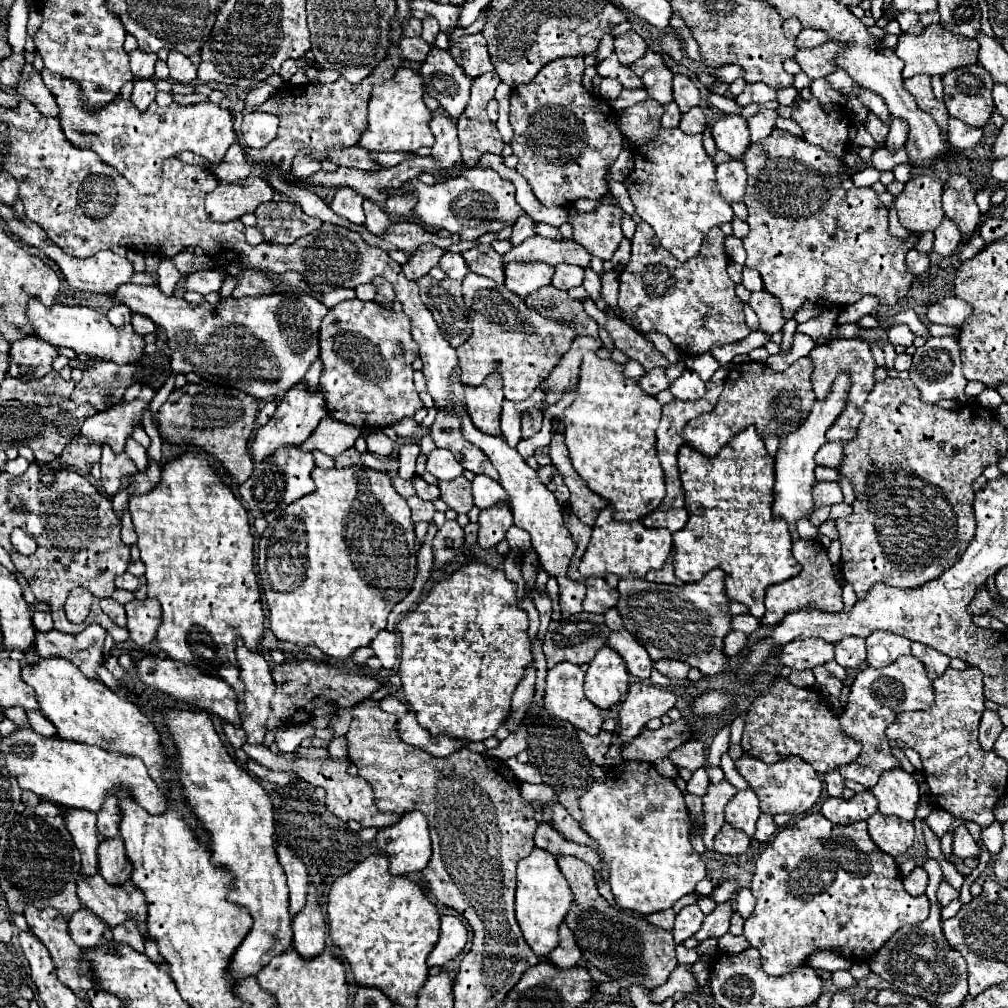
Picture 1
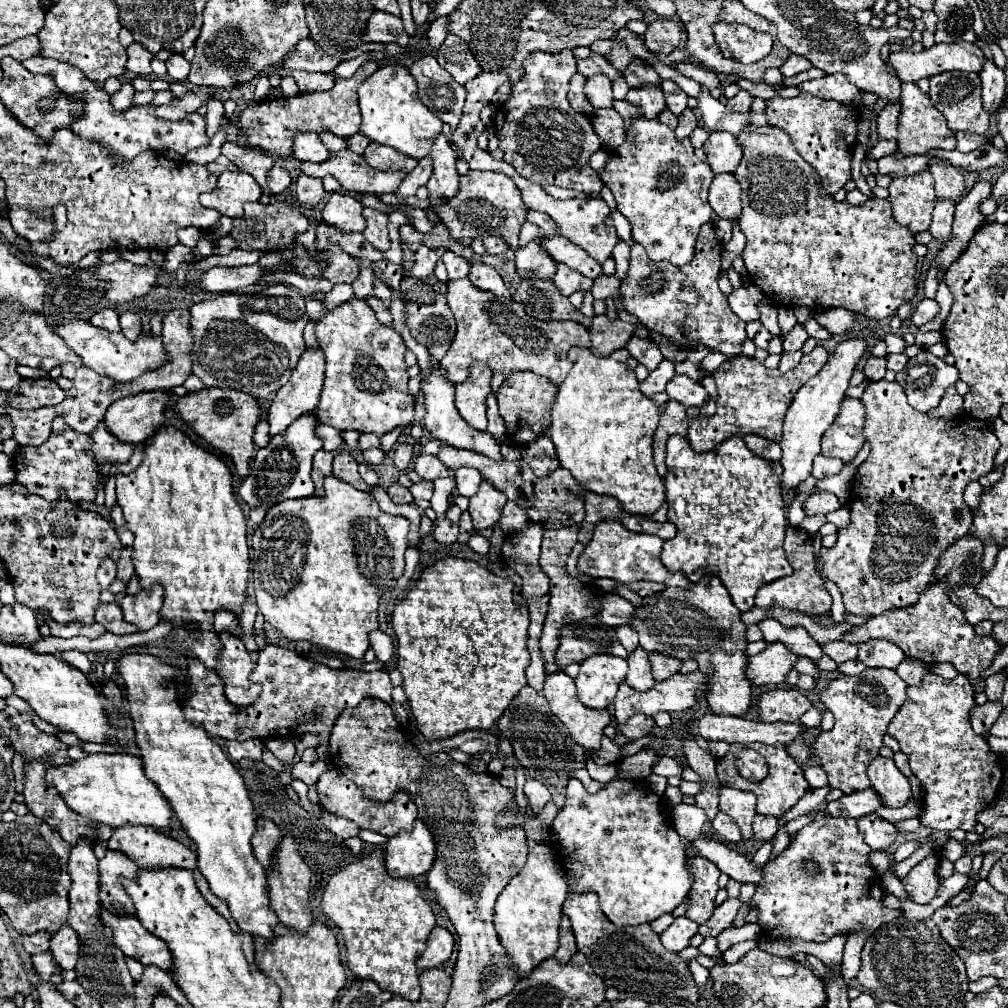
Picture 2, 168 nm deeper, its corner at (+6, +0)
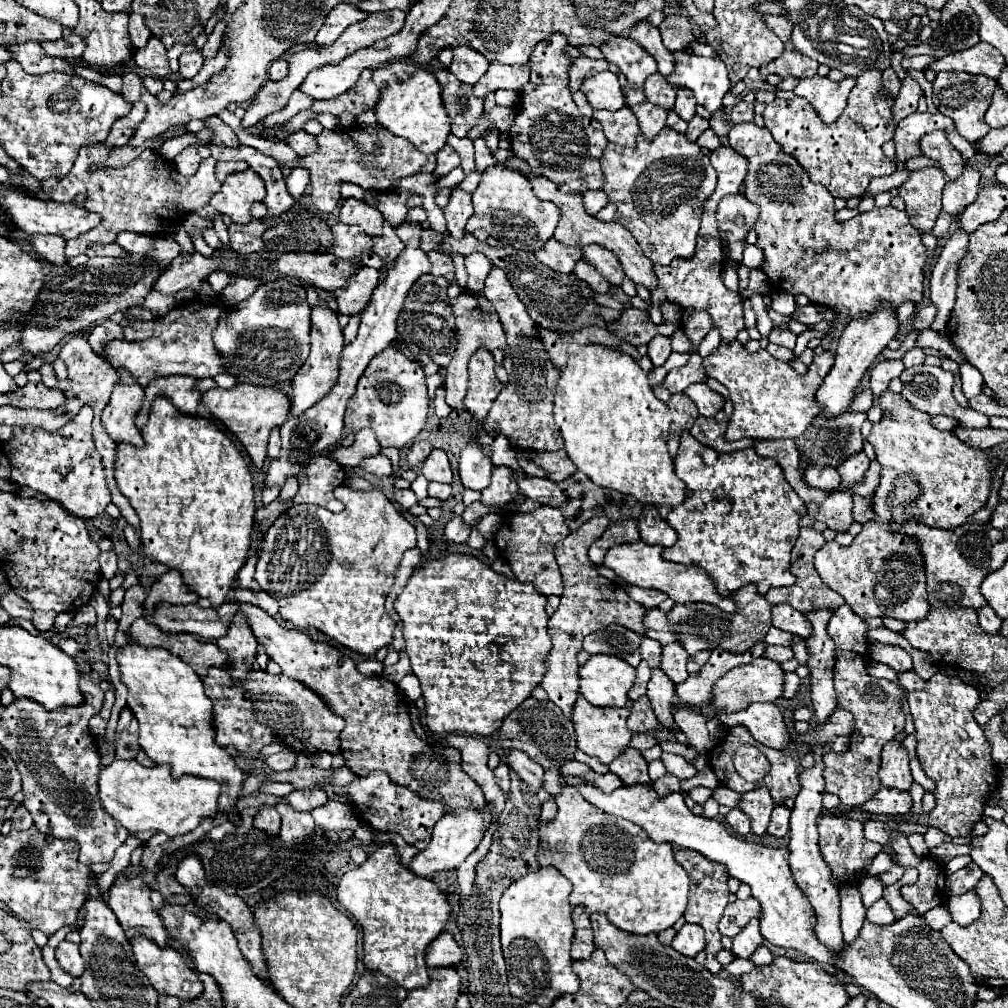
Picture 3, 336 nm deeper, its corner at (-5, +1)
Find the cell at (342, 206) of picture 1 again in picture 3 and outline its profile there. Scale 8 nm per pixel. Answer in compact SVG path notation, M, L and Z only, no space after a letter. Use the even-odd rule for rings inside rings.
M343 199L337 219L341 223L361 227L371 237L379 235L381 233L381 225L383 225L381 211L377 207L367 205L365 201L359 201L359 199Z

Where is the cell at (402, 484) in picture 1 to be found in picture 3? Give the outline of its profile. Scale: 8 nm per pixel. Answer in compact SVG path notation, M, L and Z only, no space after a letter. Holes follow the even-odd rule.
M397 489L395 491L395 501L403 507L403 509L411 509L413 505L417 505L417 497L411 489Z

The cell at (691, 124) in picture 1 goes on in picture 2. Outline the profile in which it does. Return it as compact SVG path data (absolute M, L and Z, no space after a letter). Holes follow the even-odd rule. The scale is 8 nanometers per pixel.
M686 108L680 116L678 116L678 128L676 128L676 138L682 140L682 138L688 138L690 132L698 126L698 120L696 120L696 114L694 110Z

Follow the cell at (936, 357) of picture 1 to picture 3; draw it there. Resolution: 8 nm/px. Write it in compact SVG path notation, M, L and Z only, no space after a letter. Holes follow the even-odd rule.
M919 365L905 369L899 377L903 381L903 391L901 395L919 411L925 411L929 415L949 415L955 417L962 427L983 429L989 425L989 417L973 409L963 409L955 399L953 399L953 373L943 371L941 367L931 367L931 365Z

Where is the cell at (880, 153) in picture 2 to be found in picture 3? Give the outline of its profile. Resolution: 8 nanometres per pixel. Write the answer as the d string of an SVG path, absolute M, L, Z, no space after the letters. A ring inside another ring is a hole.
M920 155L919 157L911 158L904 164L905 164L906 168L909 169L910 171L914 171L917 169L922 169L922 168L930 167L930 166L939 167L937 162L925 157L924 155Z

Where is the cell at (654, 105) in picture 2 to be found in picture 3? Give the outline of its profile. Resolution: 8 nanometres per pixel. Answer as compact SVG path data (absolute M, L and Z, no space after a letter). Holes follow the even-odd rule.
M643 101L639 105L635 105L635 109L631 109L641 125L641 133L645 137L655 137L663 127L665 127L665 119L667 119L667 109L659 109L659 105L651 105L649 101Z

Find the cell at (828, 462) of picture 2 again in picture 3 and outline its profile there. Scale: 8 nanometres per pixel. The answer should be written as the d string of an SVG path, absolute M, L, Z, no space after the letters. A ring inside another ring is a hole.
M809 465L805 469L805 483L819 489L835 489L841 481L839 481L839 471L835 467Z

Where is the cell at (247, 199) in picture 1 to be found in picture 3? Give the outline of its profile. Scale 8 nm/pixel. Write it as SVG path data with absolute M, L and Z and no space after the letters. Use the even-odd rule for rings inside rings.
M245 169L239 173L227 175L219 193L211 197L211 205L229 215L233 223L249 223L251 221L251 205L255 201L263 201L265 185L253 169Z

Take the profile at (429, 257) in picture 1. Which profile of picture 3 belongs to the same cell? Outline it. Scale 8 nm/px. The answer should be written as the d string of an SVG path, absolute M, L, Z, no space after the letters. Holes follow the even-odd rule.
M429 251L427 255L429 255L429 261L431 261L431 273L441 275L451 283L455 279L455 269L453 269L451 257L447 253L439 253L439 251Z

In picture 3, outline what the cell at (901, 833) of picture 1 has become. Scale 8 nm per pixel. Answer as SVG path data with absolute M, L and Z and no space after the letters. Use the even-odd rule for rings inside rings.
M871 819L871 821L865 823L865 837L869 841L877 841L879 845L887 845L891 841L891 835L893 835L891 827L883 821L873 821Z

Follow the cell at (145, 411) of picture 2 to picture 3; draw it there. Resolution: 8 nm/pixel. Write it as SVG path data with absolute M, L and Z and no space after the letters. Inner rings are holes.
M171 375L171 377L163 377L163 379L157 379L157 381L151 381L145 387L143 407L139 409L139 413L135 417L137 429L141 429L147 423L151 405L153 405L153 401L157 397L167 397L185 415L195 415L197 413L197 405L201 401L201 393L195 387L195 377Z

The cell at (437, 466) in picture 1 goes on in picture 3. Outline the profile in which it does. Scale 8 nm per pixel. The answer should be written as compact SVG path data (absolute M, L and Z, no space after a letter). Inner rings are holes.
M433 449L421 465L421 473L427 477L427 481L437 483L451 483L451 465L447 459L447 453L441 449Z

